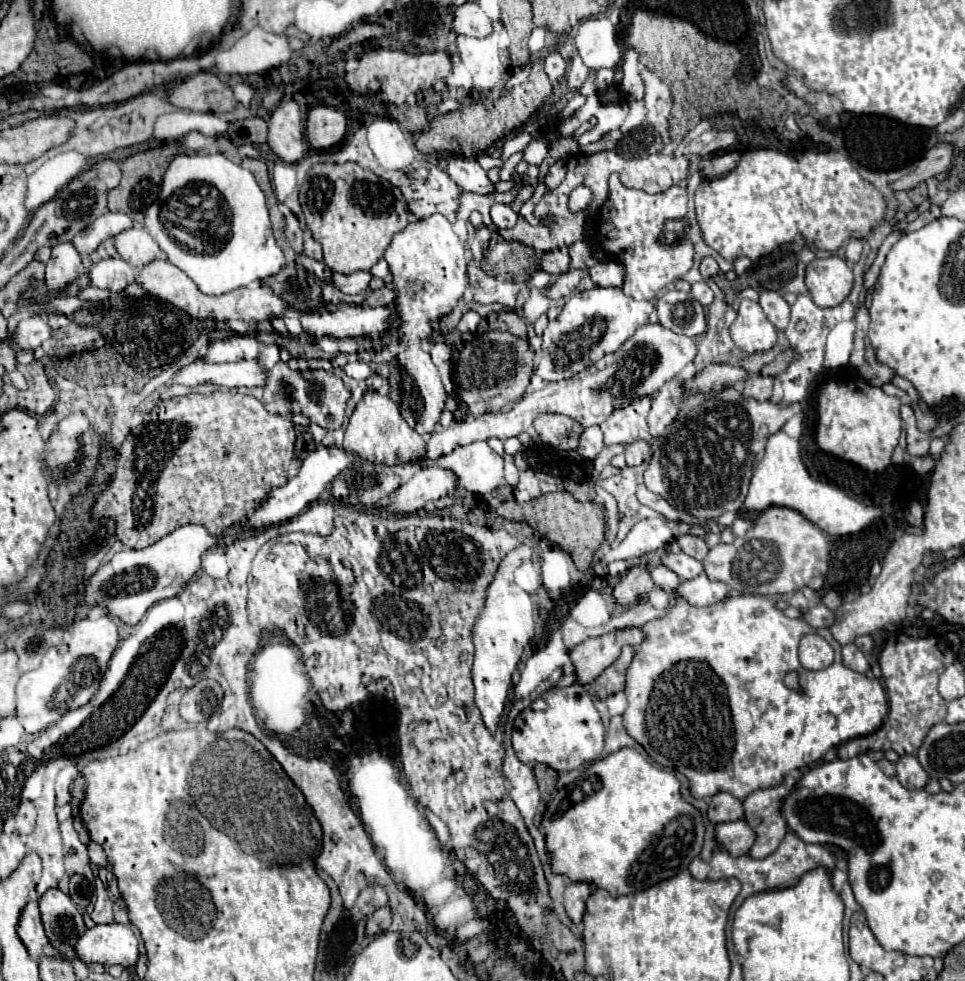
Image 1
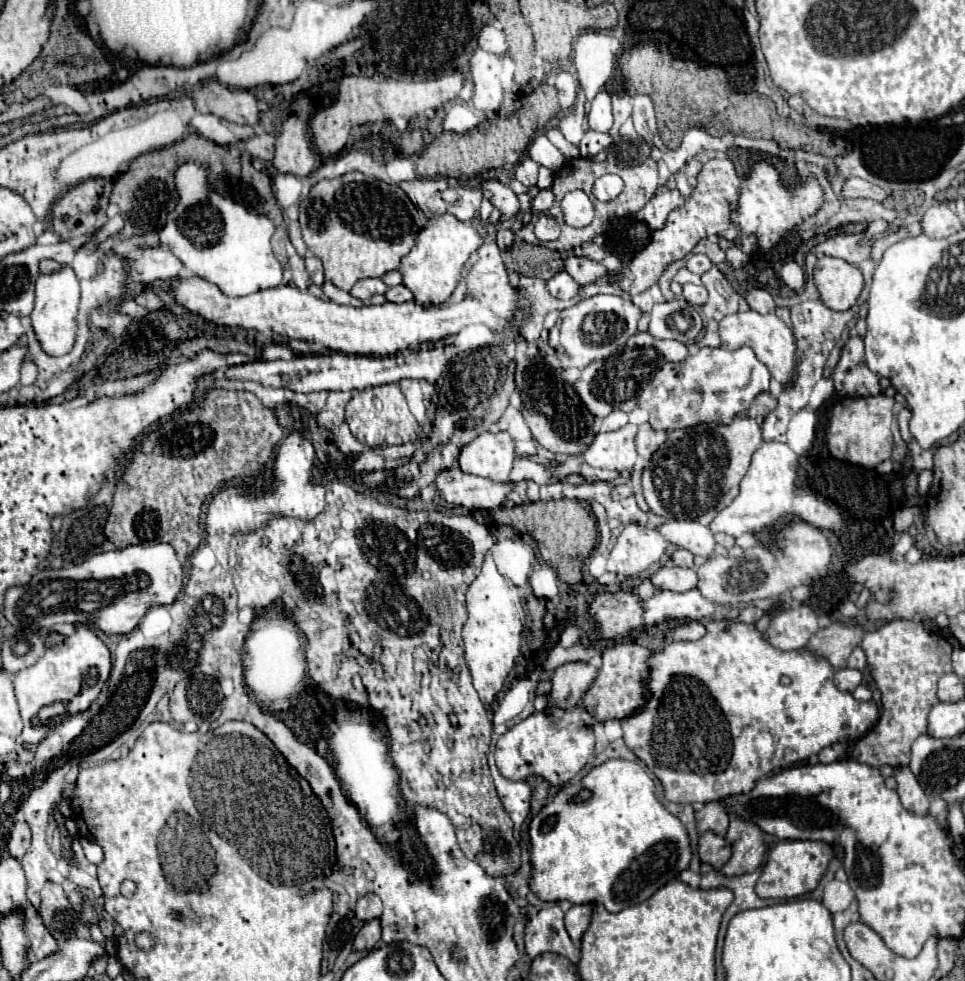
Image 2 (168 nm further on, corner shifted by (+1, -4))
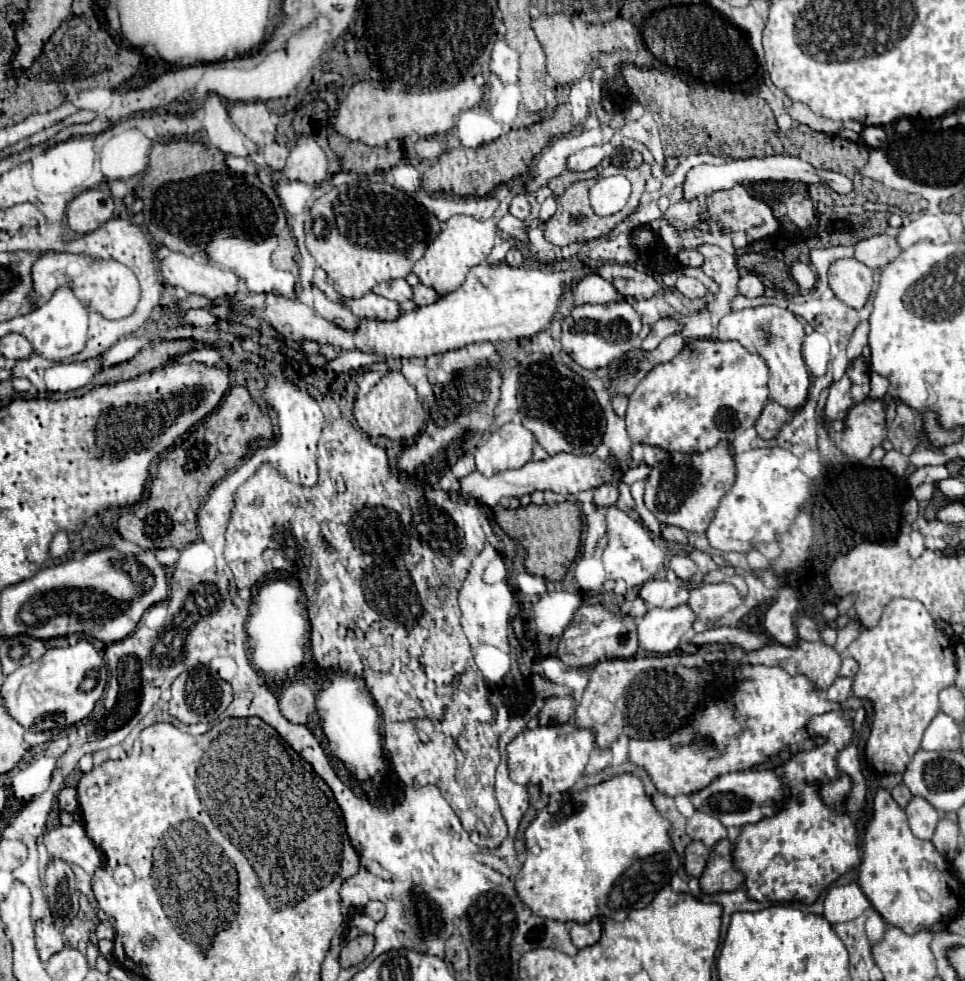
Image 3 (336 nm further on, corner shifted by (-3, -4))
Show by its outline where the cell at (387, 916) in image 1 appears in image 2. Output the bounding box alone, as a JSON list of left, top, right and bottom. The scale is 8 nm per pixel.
[353,919,381,951]

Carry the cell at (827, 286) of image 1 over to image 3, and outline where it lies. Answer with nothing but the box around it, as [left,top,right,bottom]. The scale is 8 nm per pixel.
[829,259,873,309]

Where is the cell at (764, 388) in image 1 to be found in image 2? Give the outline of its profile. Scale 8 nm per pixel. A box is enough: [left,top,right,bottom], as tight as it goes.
[747,391,777,419]

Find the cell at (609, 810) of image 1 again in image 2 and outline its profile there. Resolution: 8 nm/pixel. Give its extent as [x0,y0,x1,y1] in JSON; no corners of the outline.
[529,759,691,913]

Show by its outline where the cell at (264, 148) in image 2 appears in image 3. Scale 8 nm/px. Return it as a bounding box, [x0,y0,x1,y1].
[261,143,289,171]

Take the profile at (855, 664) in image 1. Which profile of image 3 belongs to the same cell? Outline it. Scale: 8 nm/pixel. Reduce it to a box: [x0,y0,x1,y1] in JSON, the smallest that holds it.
[827,677,853,703]

